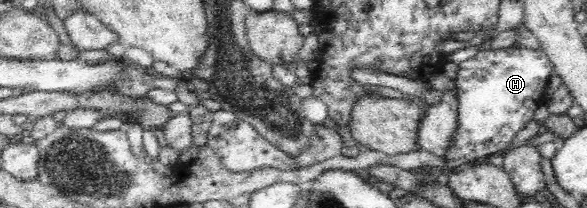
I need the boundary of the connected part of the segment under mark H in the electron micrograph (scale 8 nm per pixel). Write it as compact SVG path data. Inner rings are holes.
M514 46L491 50L481 48L474 57L463 61L459 65L457 78L454 80L458 90L458 119L459 128L454 134L454 141L450 151L442 157L443 167L415 167L422 169L422 172L415 174L419 182L423 184L447 184L448 178L442 177L447 169L457 167L461 164L481 162L485 157L497 154L509 147L519 131L527 127L527 123L534 119L535 110L544 102L545 88L548 88L553 64L548 55L540 48L527 49L525 47L514 48Z

